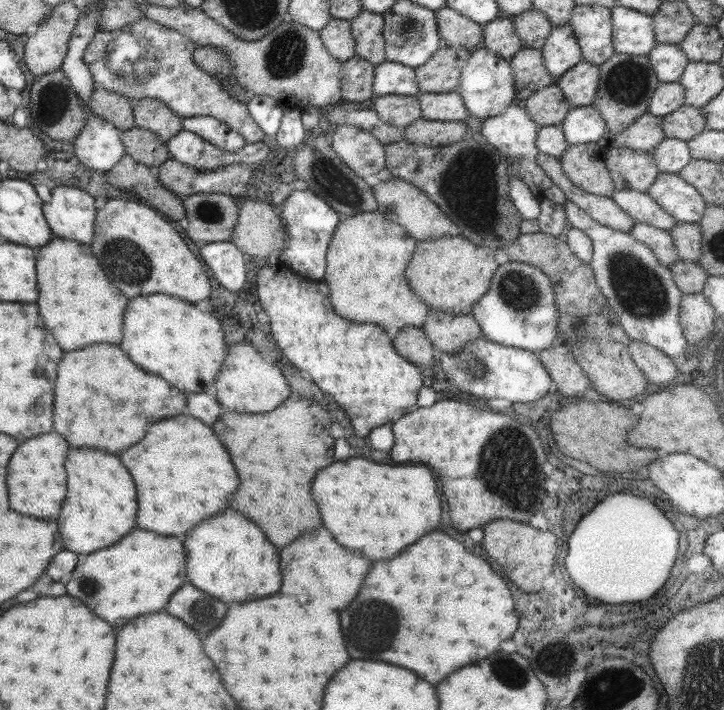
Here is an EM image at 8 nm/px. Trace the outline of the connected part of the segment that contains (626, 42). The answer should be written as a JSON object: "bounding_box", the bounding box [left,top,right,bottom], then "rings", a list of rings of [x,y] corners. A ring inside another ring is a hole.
{"bounding_box":[611,6,657,56],"rings":[[[622,6],[613,7],[611,12],[611,42],[615,52],[631,56],[647,56],[657,43],[654,40],[652,17]]]}

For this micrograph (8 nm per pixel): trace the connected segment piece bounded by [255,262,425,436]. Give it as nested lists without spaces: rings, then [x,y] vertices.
[[[278,262],[275,266],[263,266],[257,272],[255,286],[257,300],[263,312],[269,316],[271,336],[277,342],[277,348],[285,358],[289,358],[295,368],[311,374],[311,380],[321,392],[335,398],[335,402],[347,412],[357,436],[367,436],[369,430],[389,422],[397,410],[415,404],[419,389],[425,386],[420,369],[395,352],[391,337],[380,326],[375,326],[375,323],[353,324],[349,320],[333,316],[327,296],[329,290],[323,282],[311,282],[311,279],[295,276],[287,266]]]

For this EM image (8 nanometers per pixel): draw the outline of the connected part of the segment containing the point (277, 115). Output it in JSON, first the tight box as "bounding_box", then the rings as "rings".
{"bounding_box":[246,95,283,139],"rings":[[[252,95],[246,104],[249,116],[267,139],[275,136],[282,117],[283,105],[269,96]]]}

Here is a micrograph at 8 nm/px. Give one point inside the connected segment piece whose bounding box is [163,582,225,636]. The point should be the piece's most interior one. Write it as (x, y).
(187, 603)

